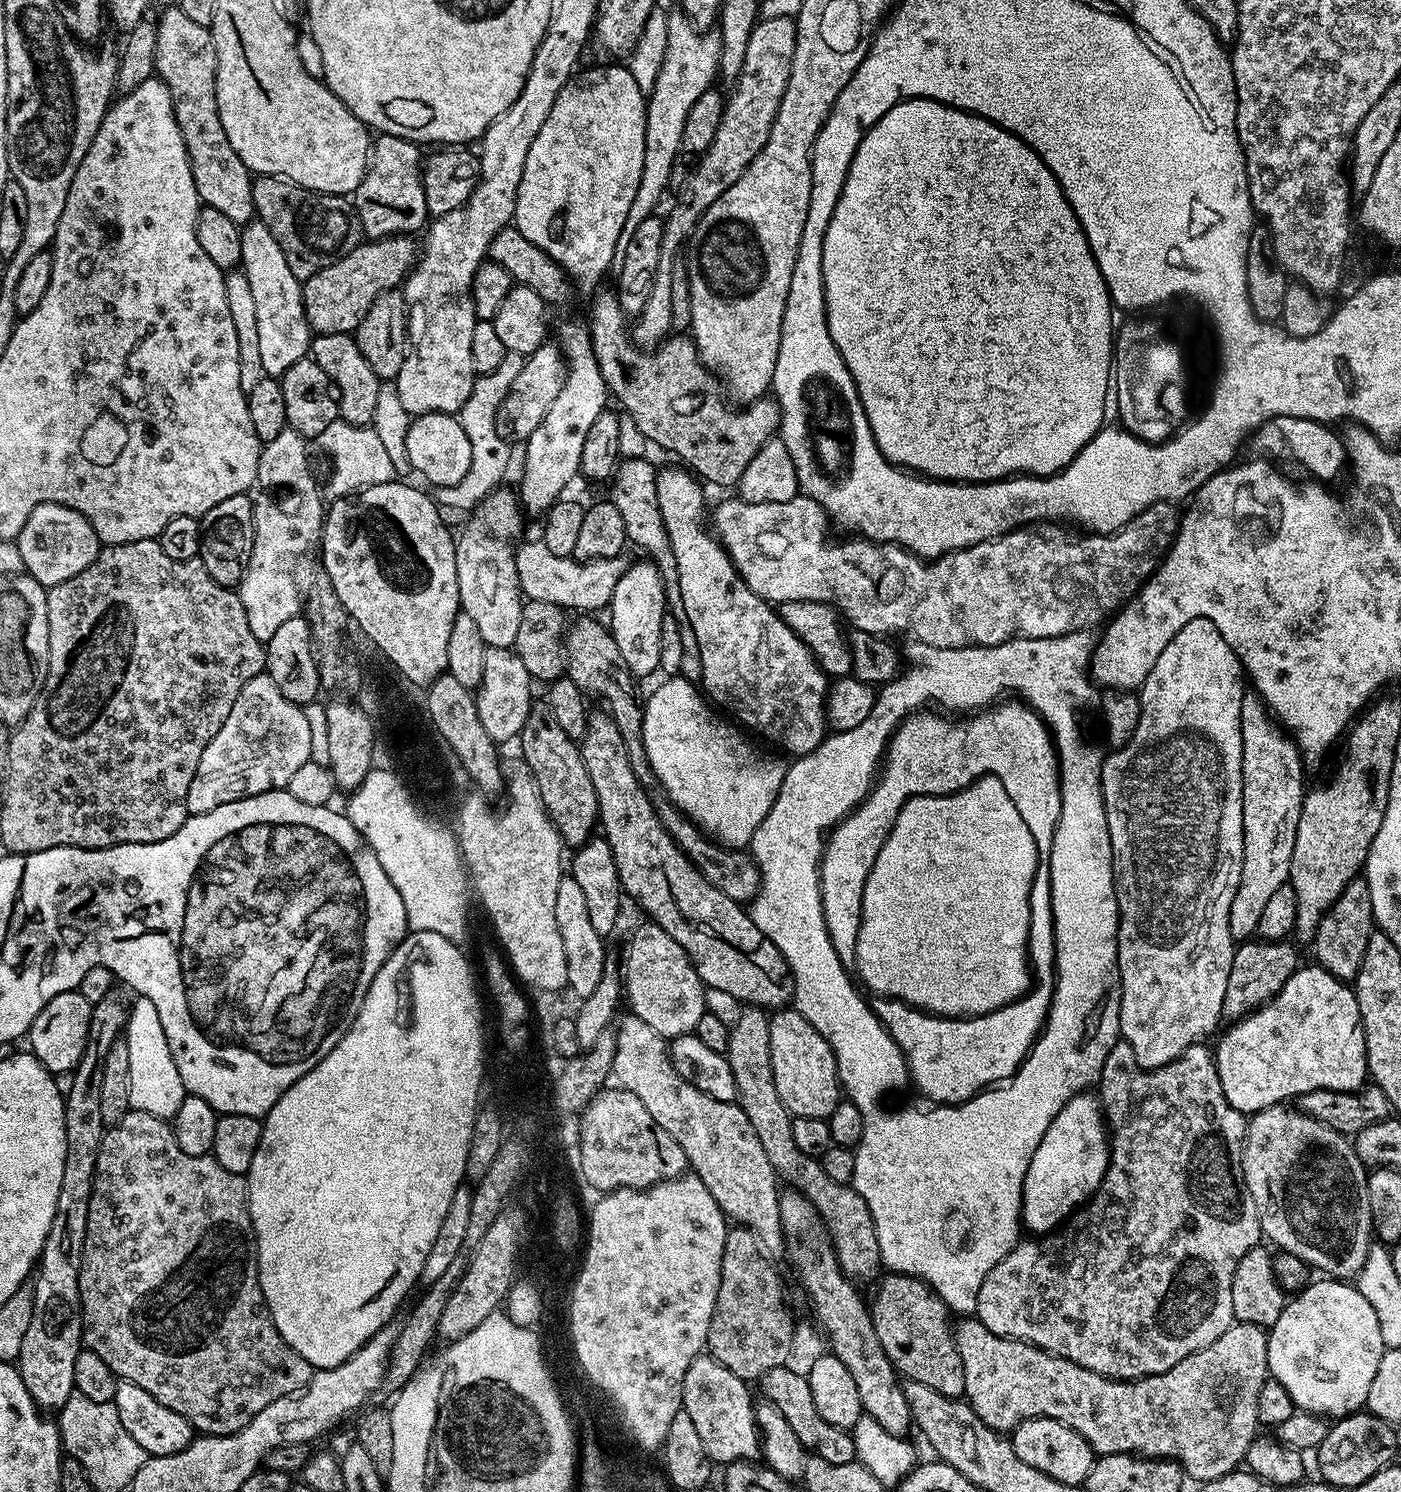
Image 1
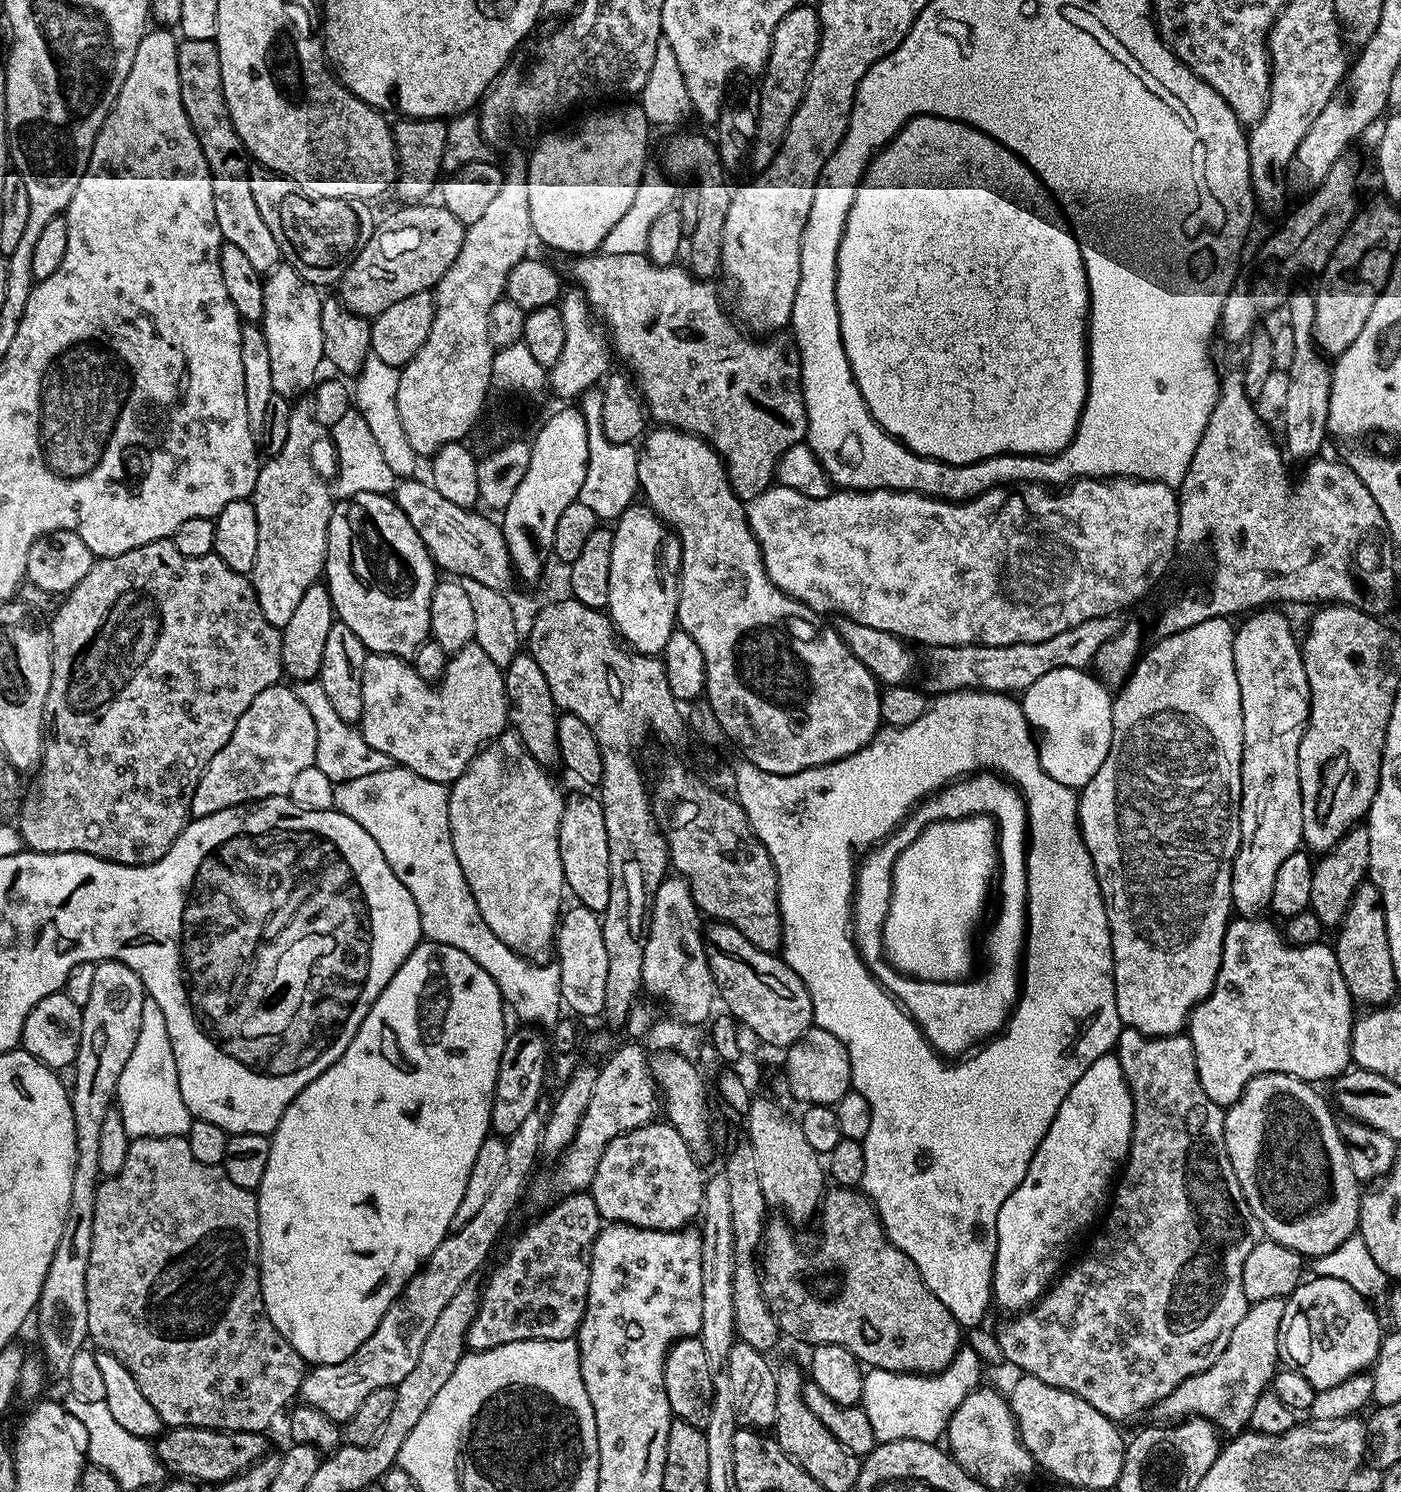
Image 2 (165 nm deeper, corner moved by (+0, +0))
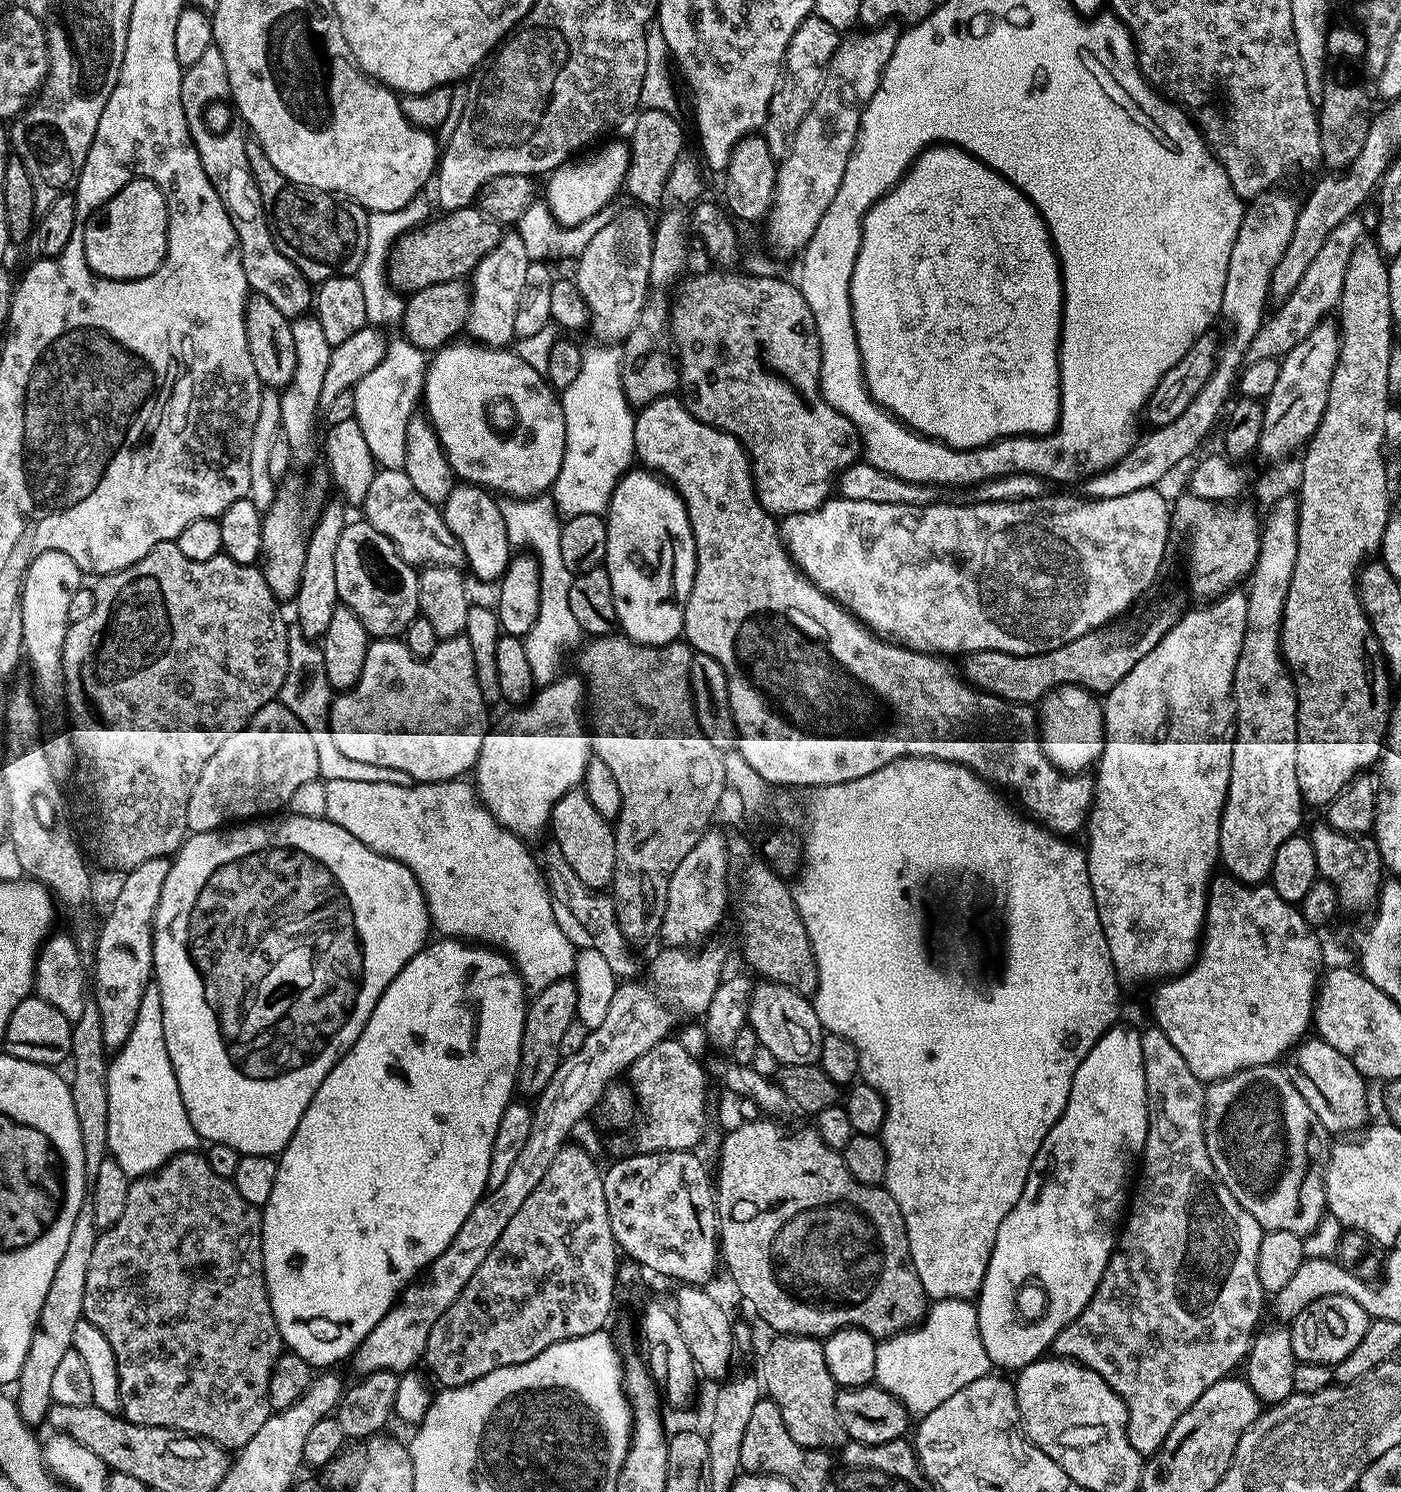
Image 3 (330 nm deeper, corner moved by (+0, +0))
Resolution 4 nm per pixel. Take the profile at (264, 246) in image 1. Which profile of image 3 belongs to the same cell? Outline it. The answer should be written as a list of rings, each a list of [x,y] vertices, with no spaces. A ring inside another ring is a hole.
[[[305,314],[302,316],[295,317],[292,320],[292,329],[294,330],[294,355],[298,358],[298,366],[294,366],[294,378],[288,384],[288,387],[280,392],[280,405],[282,406],[282,422],[280,423],[282,429],[283,439],[290,442],[290,450],[292,451],[293,461],[300,462],[300,460],[308,460],[316,452],[316,416],[318,420],[318,413],[321,411],[320,399],[322,398],[322,381],[324,375],[326,375],[326,366],[330,366],[330,354],[332,353],[334,345],[330,342],[326,342],[326,333],[322,331],[322,326],[316,321],[315,315]]]

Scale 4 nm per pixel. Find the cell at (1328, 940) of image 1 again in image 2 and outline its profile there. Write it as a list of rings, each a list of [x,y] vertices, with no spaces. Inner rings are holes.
[[[1364,826],[1352,828],[1329,852],[1323,853],[1313,863],[1308,907],[1314,914],[1318,914],[1318,922],[1322,922],[1325,929],[1339,929],[1358,886],[1365,883],[1369,866],[1370,834]]]

